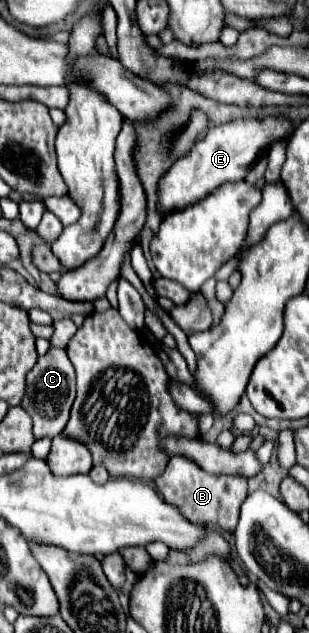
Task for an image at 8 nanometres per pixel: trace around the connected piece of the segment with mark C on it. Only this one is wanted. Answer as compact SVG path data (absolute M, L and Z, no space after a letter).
M52 347L46 355L38 357L36 365L28 373L26 393L24 393L24 399L20 401L20 407L24 407L24 411L28 411L30 417L32 417L36 439L40 439L44 435L54 437L54 435L62 433L62 429L68 421L68 413L70 413L72 403L74 403L74 397L76 397L74 367L72 367L72 363L70 363L64 349Z

